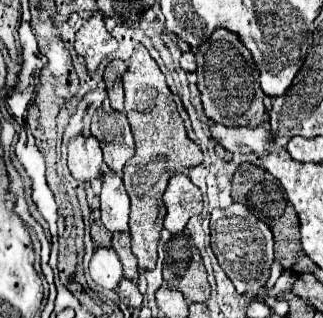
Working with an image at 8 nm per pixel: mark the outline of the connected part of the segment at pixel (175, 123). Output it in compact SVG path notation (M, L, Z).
M137 48L129 60L129 68L123 74L125 88L125 114L135 136L135 154L123 168L123 184L131 198L129 214L129 234L131 248L139 260L141 270L153 270L157 262L157 242L163 228L165 206L163 192L173 174L187 174L189 168L203 162L201 148L187 138L183 120L177 112L171 90L167 88L165 76L157 62L149 56L145 48Z

